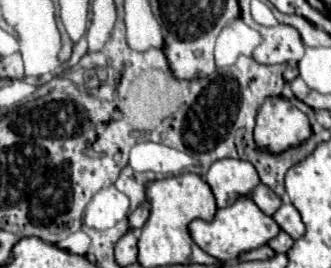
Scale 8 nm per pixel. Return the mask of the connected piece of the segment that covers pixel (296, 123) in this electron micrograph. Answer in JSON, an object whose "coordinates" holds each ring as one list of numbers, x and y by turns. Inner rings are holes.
{"coordinates":[[268,97,258,111,254,139,272,153,300,145,312,133,308,117,284,97]]}

